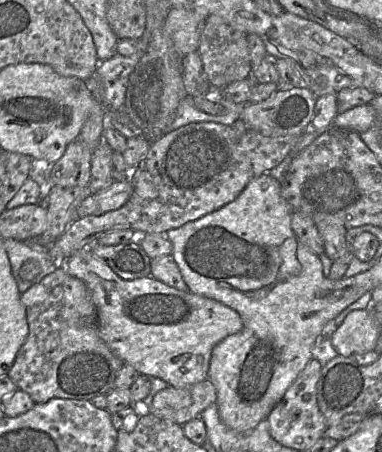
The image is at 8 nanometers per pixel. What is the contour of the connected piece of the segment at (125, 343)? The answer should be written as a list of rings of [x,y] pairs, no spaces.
[[[88,248],[72,254],[64,265],[70,275],[82,280],[89,289],[96,307],[98,331],[108,348],[123,364],[131,365],[140,375],[161,379],[168,386],[184,388],[207,380],[215,345],[243,328],[240,315],[222,303],[177,290],[151,276],[125,280],[99,261]]]

